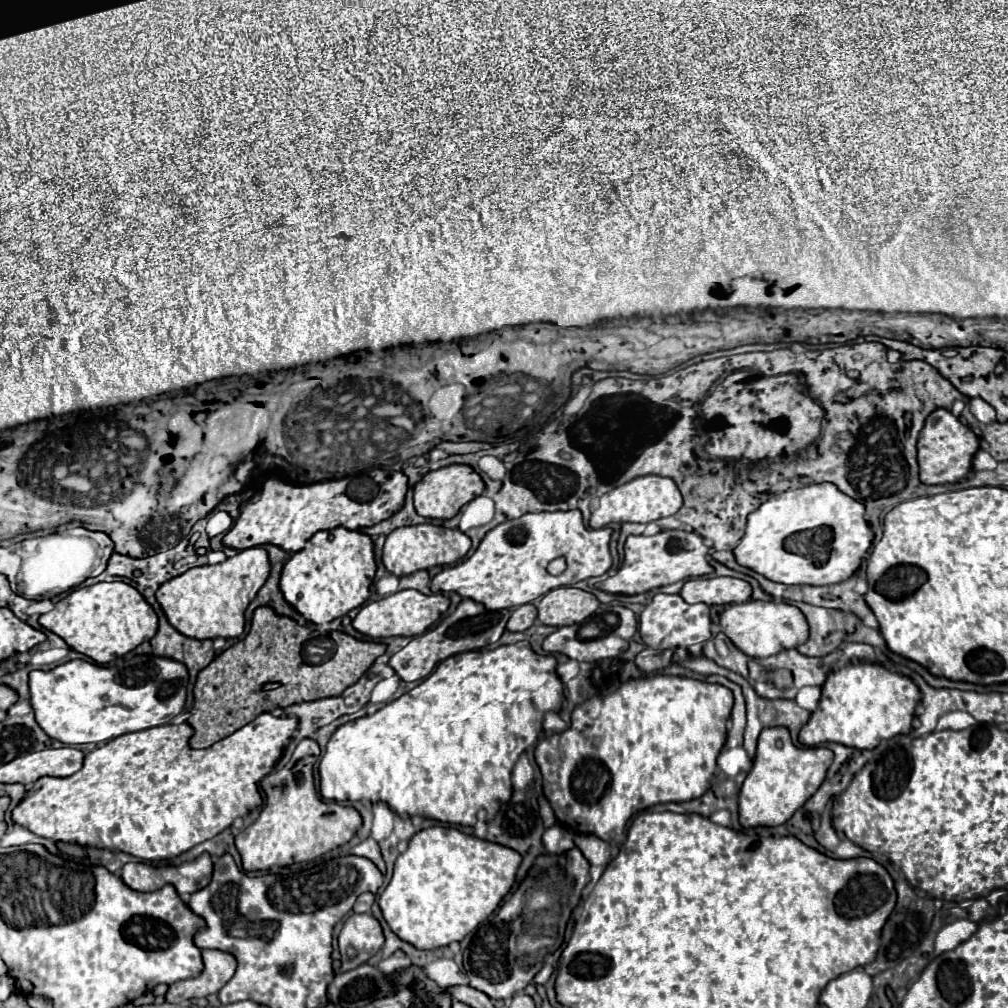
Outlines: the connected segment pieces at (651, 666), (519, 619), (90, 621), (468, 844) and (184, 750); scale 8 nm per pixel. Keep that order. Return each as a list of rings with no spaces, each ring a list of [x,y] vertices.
[[[645,648],[635,656],[635,664],[643,672],[657,672],[657,670],[671,664],[671,656],[673,656],[671,650],[659,652],[659,650],[653,650],[653,648]]]
[[[523,604],[511,612],[511,618],[507,622],[507,630],[523,632],[529,626],[533,626],[535,618],[537,618],[537,608],[533,604]]]
[[[99,582],[69,592],[51,612],[39,616],[39,624],[61,636],[69,648],[89,656],[97,664],[109,664],[155,636],[157,614],[135,586],[127,582]]]
[[[431,826],[419,830],[409,840],[407,850],[395,860],[393,878],[379,896],[379,906],[389,928],[401,940],[413,944],[419,950],[433,950],[439,946],[447,946],[455,940],[461,942],[499,906],[499,902],[515,882],[515,872],[519,864],[521,856],[513,848],[503,848],[501,844],[463,834],[457,828]]]
[[[263,712],[253,722],[245,724],[231,736],[215,742],[205,750],[189,748],[189,738],[193,735],[189,724],[165,724],[123,734],[89,752],[79,772],[67,778],[39,778],[33,784],[29,796],[25,796],[15,806],[13,822],[29,828],[37,836],[51,840],[79,842],[83,846],[103,846],[153,862],[175,858],[181,852],[217,836],[219,832],[229,828],[235,818],[245,816],[247,812],[263,804],[259,782],[273,770],[295,728],[297,720],[293,716],[275,718],[273,714]]]

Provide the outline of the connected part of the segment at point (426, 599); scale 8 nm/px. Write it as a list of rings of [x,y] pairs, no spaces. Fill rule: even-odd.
[[[401,590],[397,594],[373,600],[361,606],[359,614],[353,620],[353,628],[369,638],[387,638],[387,636],[417,636],[433,626],[449,608],[449,598],[443,594],[421,594],[417,590]]]

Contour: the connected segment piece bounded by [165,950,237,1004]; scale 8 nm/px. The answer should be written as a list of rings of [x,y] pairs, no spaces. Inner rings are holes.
[[[203,950],[205,970],[201,976],[191,980],[179,980],[169,986],[165,998],[171,1004],[179,1004],[191,998],[205,998],[209,994],[217,994],[235,974],[237,960],[229,952],[221,950]]]

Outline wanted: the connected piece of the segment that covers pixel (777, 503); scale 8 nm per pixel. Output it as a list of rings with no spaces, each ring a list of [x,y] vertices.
[[[821,482],[769,496],[747,516],[745,536],[737,544],[735,558],[741,566],[781,584],[825,586],[847,580],[867,556],[873,530],[865,522],[865,506],[843,494],[835,484]]]

